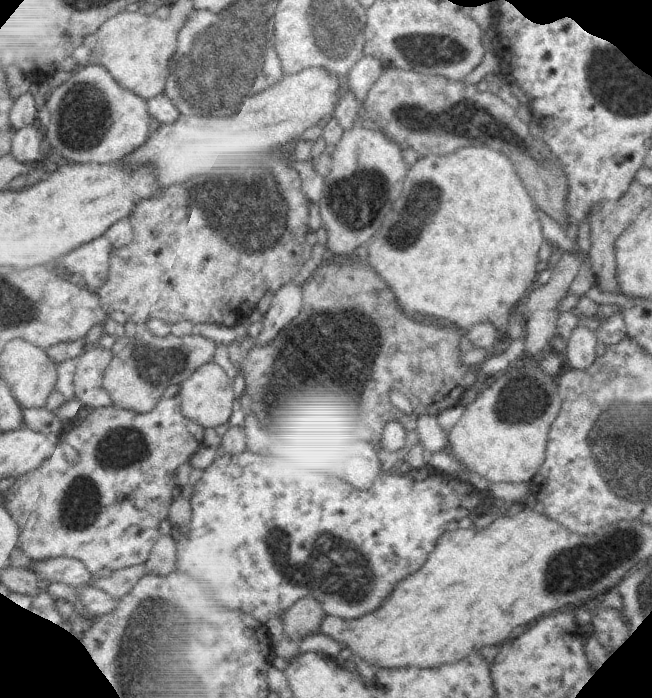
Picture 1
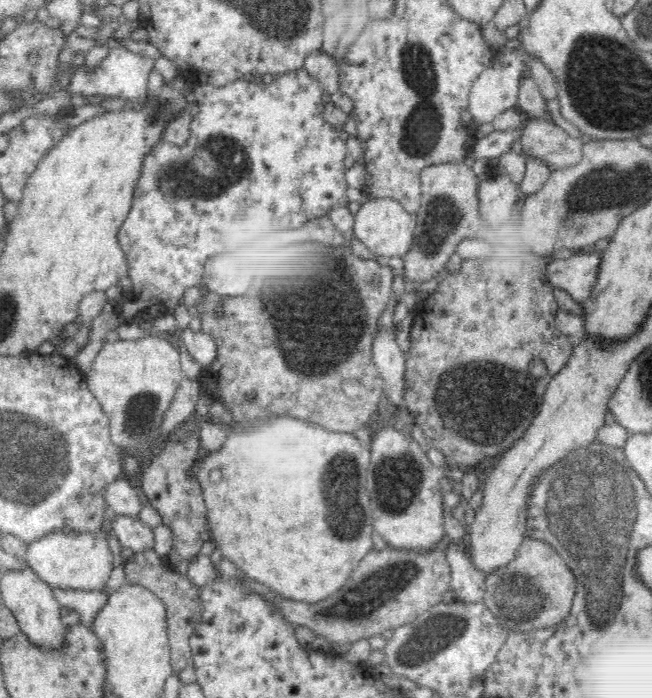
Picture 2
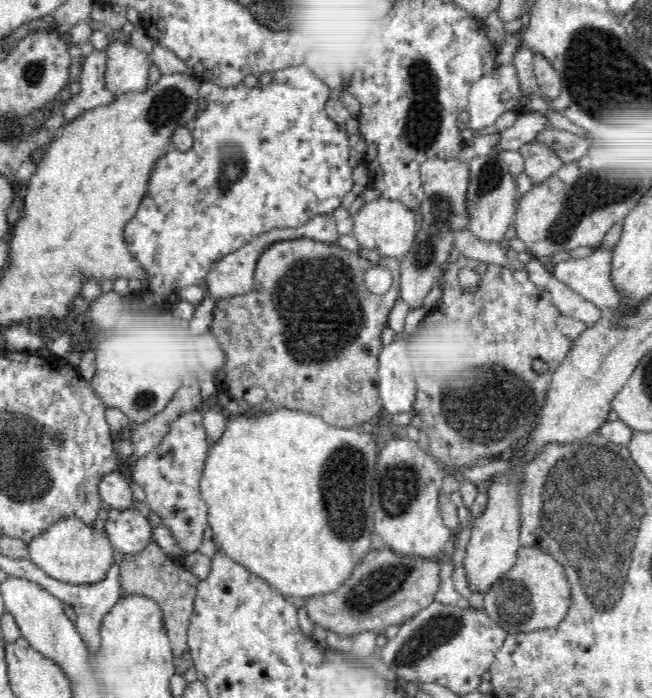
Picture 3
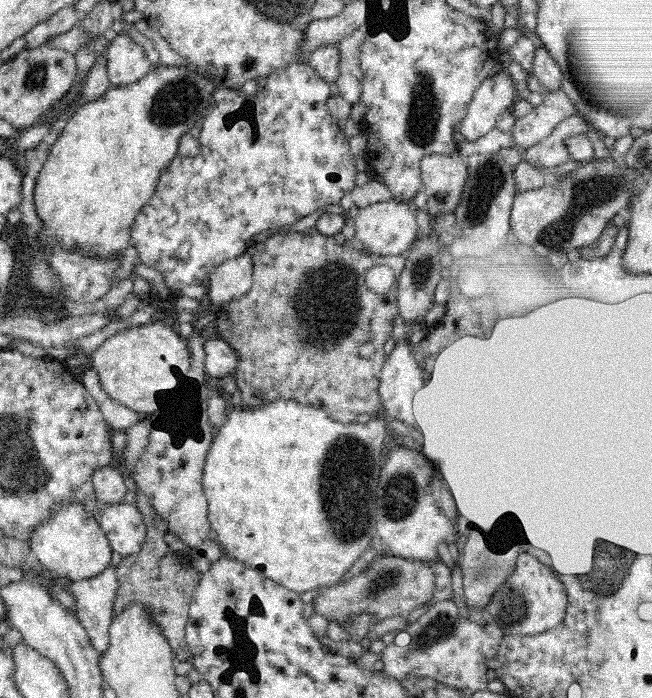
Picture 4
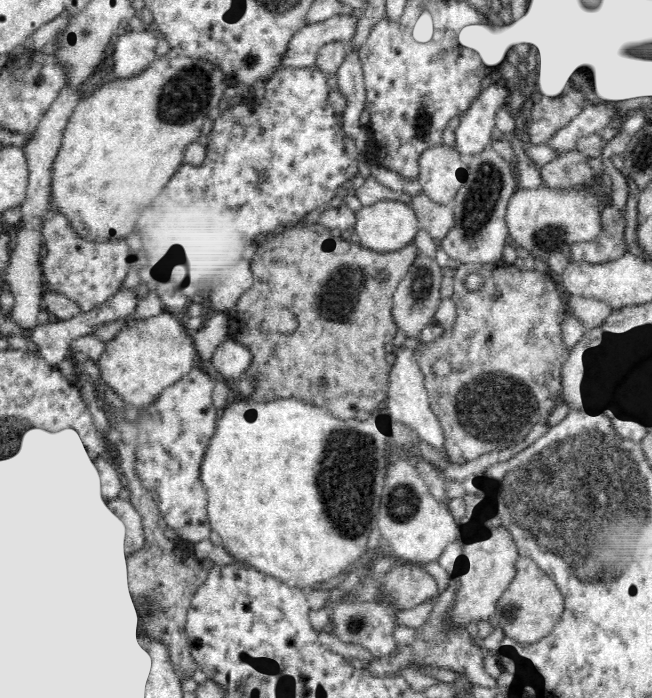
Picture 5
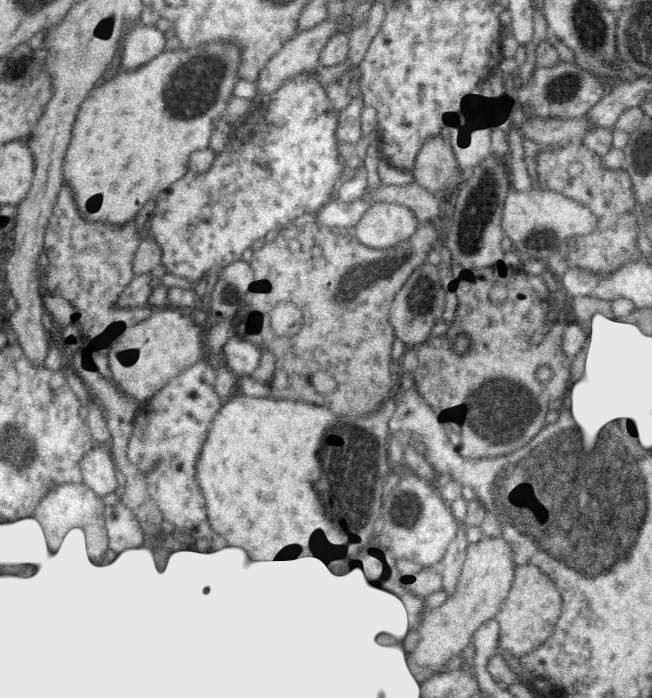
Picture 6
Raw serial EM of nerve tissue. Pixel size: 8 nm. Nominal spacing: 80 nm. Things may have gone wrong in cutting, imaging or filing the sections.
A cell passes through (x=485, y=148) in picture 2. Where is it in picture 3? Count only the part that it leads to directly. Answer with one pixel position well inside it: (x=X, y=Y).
(x=525, y=130)

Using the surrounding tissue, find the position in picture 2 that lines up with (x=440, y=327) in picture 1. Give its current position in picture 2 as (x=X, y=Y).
(x=249, y=430)

